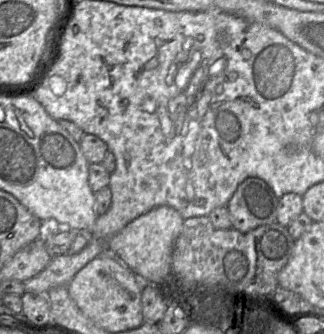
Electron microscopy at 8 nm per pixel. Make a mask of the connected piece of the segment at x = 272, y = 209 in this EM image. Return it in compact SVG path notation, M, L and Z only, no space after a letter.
M248 177L239 184L227 203L232 228L248 232L276 222L278 198L271 187L258 177Z

